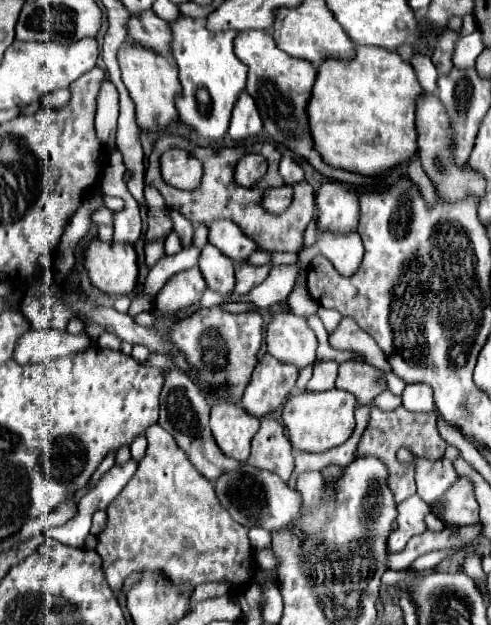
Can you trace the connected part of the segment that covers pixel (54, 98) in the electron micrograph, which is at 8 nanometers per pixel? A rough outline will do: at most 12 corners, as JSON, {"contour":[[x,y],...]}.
{"contour":[[56,90],[42,98],[50,108],[66,106],[70,92]]}

